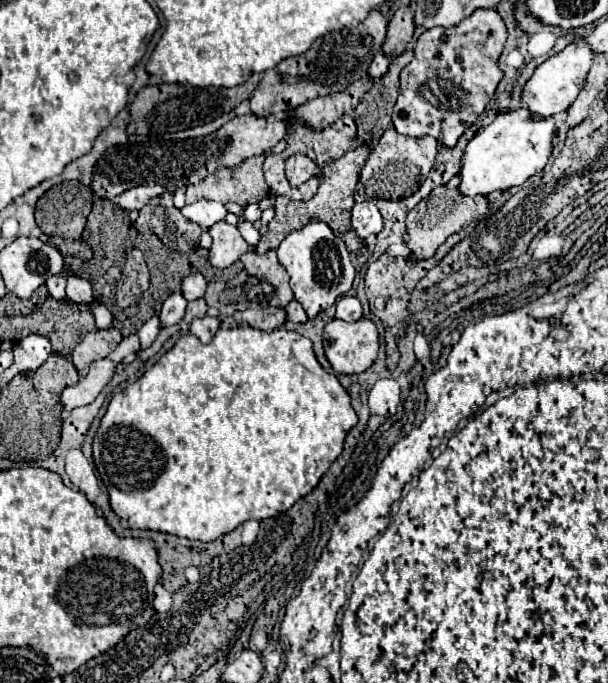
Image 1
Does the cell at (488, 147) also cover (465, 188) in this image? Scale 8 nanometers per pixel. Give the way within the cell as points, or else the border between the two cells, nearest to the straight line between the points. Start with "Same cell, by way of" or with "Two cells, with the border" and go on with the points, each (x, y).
Same cell, by way of (477, 165)

